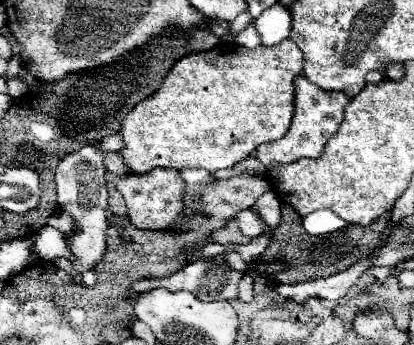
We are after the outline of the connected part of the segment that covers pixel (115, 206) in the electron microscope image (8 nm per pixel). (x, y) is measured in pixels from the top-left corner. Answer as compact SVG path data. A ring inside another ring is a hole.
M108 186L108 194L110 194L110 202L108 202L110 212L118 218L124 218L126 216L126 206L124 206L124 200L122 200L120 192L114 186Z

